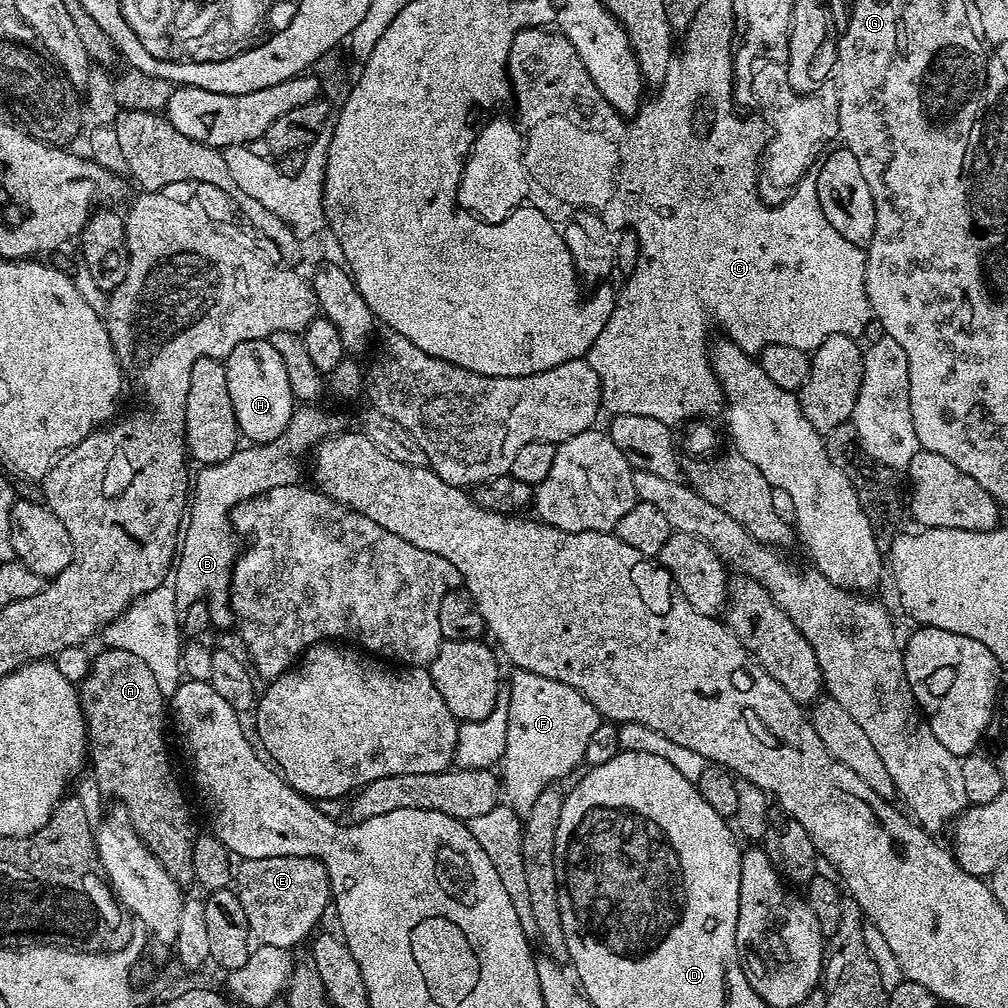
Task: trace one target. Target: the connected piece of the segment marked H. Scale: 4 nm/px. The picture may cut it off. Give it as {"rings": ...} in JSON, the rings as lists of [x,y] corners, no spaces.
{"rings":[[[268,338],[244,340],[238,346],[234,346],[234,350],[228,357],[232,359],[232,368],[224,364],[224,373],[226,374],[226,386],[232,384],[230,402],[234,406],[239,435],[241,437],[249,436],[248,440],[257,444],[269,444],[288,429],[284,420],[290,422],[292,417],[288,413],[288,394],[292,391],[292,387],[290,386],[290,378],[286,374],[286,366],[282,362],[278,350],[274,350],[271,339]]]}

